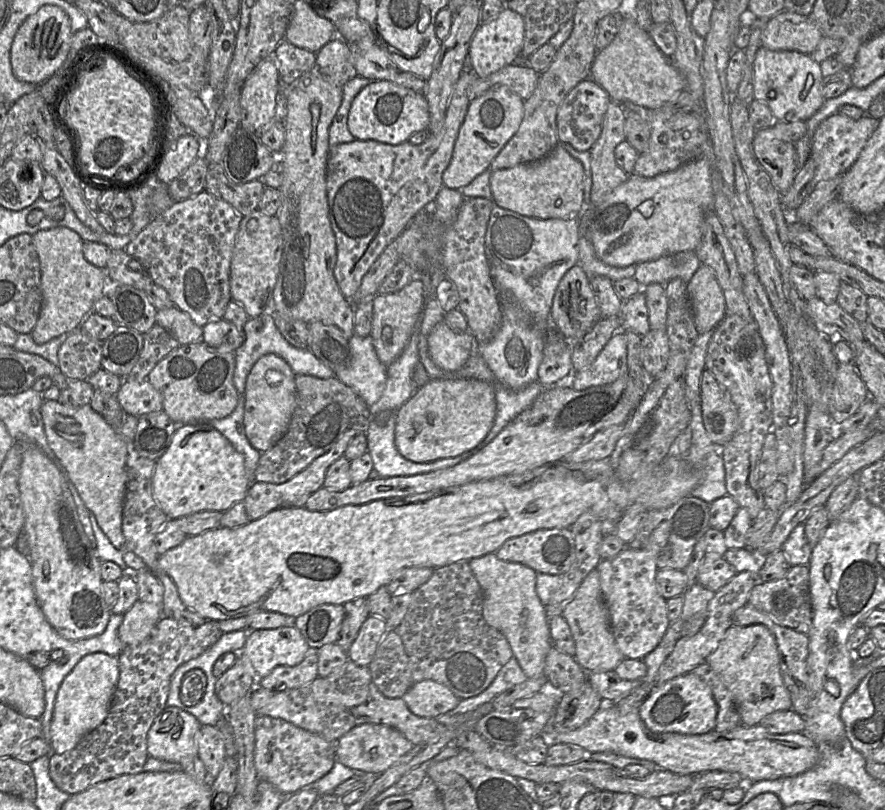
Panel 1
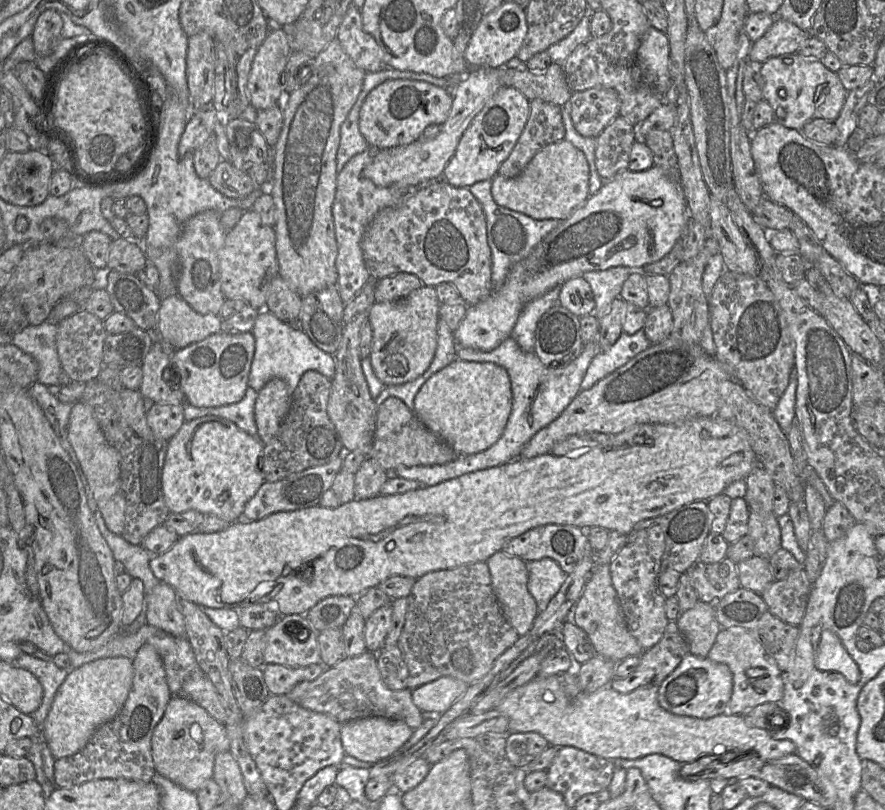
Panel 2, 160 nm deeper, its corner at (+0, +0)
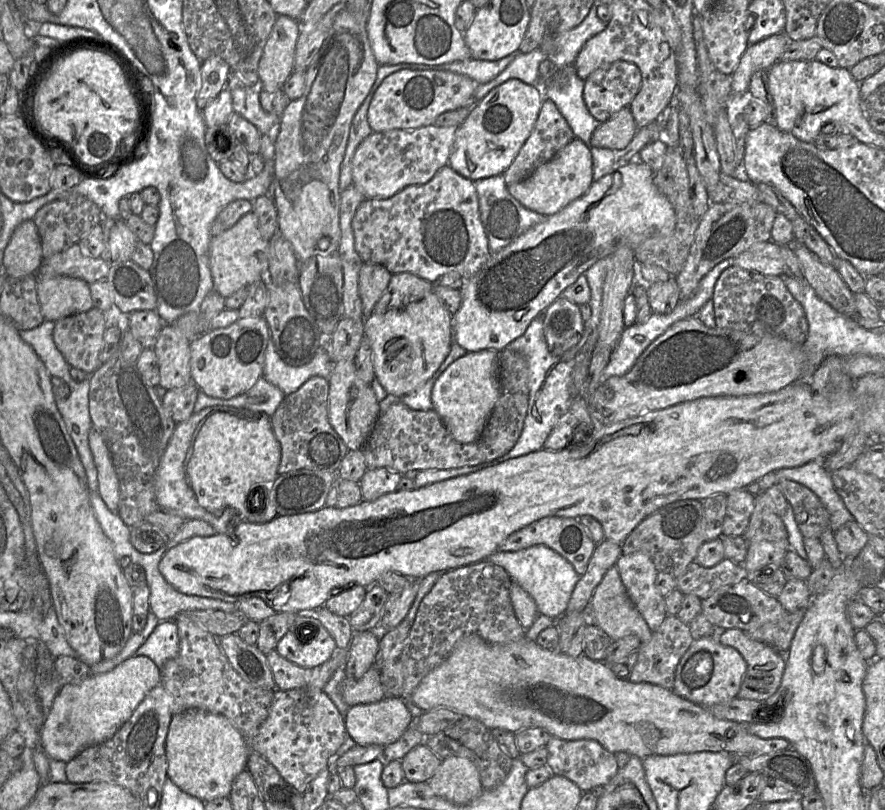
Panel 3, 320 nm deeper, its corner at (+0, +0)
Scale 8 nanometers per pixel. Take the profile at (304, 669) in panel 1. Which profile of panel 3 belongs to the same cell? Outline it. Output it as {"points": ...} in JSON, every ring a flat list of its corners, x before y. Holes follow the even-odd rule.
{"points":[[274,649,267,655,276,689,306,688,313,676,313,669,303,668,287,660]]}

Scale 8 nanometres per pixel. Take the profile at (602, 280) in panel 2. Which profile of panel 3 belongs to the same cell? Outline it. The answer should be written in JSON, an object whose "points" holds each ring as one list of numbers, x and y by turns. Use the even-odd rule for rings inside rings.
{"points":[[606,257,596,262,585,273,591,290,591,297,589,301,591,317,584,323,584,334,581,340,573,348,565,352,561,357,552,355,547,347,544,336,543,321,540,316,533,319,526,331,506,348,513,349,514,351,523,354,529,365,528,411,524,420,522,432,513,448,506,454,496,459,474,466,438,470,427,469,419,471,414,479,416,488,422,488,436,482,468,475,483,468,504,462,510,458,526,455,544,448,544,443,554,426,561,419,561,417,567,413,573,403,572,376,575,366,580,362,589,362,590,367,591,356,599,337,604,283,609,272,609,268,611,268,611,257]]}

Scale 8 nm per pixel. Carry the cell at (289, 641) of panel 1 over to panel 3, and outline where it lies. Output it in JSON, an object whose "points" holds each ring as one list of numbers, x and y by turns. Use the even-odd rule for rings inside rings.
{"points":[[297,620,294,621,287,633,280,639,275,650,279,655,300,667,310,669,318,667,322,663,326,662,335,653,337,650,336,642,321,622,320,624,309,623,309,626,305,626,310,627,310,630,315,631,315,634,312,637,300,637,299,629,298,632,296,629,296,622]]}

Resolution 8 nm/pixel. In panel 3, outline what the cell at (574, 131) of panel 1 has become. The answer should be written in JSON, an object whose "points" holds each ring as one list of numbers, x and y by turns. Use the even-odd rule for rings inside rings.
{"points":[[618,60,602,65,584,80,584,102,591,115,602,123,622,108,629,107,639,92,641,83,641,71,633,63]]}

